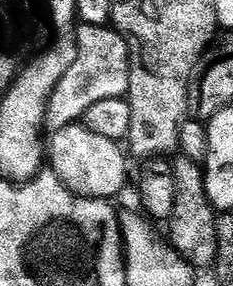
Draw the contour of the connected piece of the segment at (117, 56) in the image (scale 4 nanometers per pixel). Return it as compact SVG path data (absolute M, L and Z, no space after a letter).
M81 23L77 29L77 56L75 65L63 73L59 85L45 105L45 124L50 132L70 127L84 120L87 109L111 97L125 97L129 93L130 40L112 26Z

